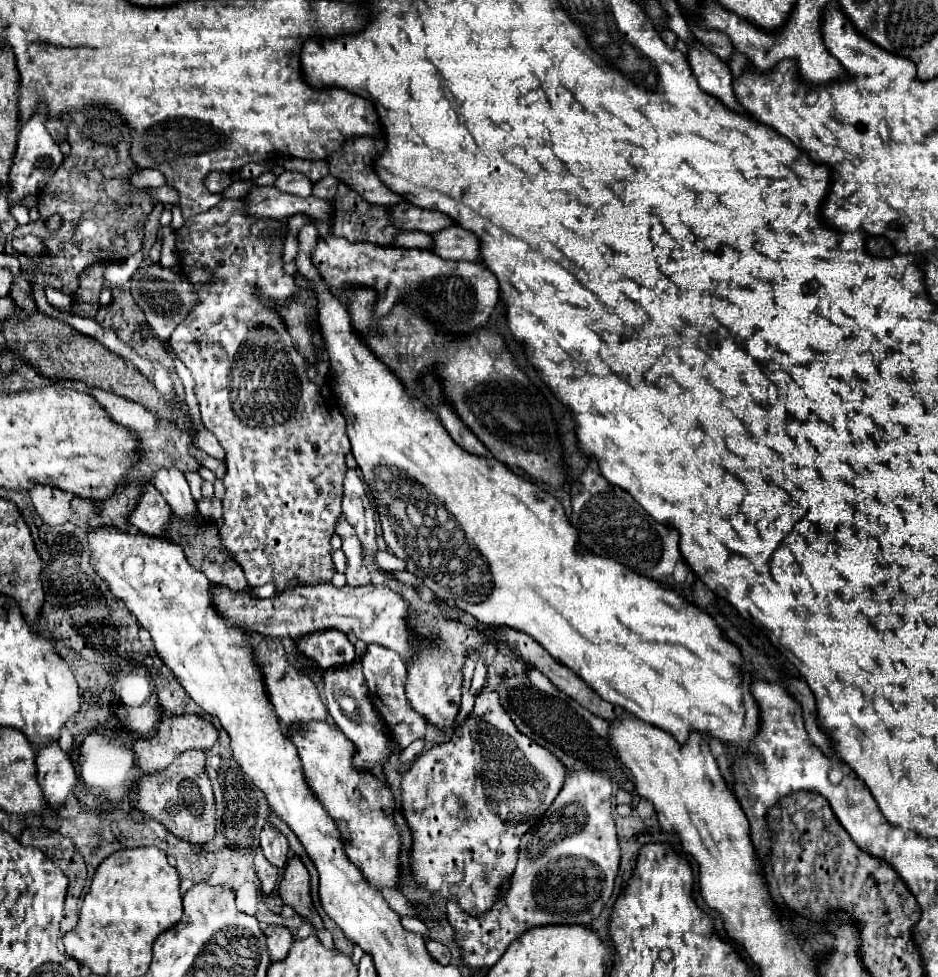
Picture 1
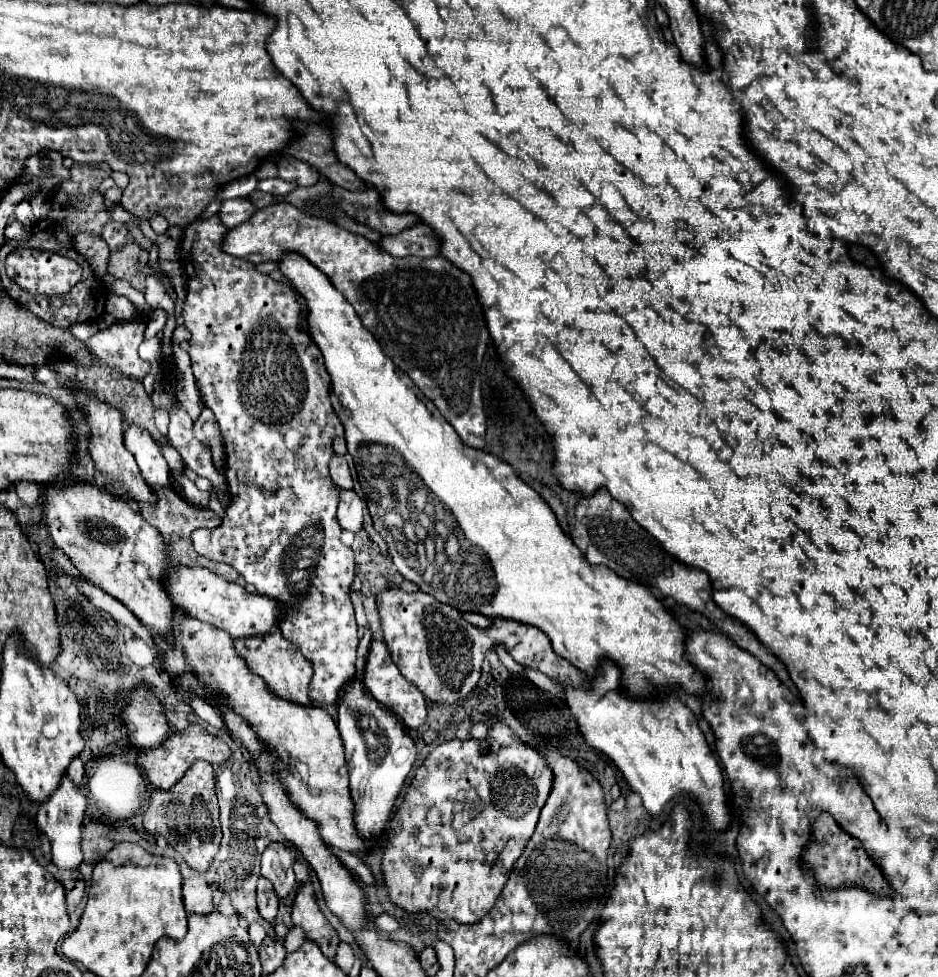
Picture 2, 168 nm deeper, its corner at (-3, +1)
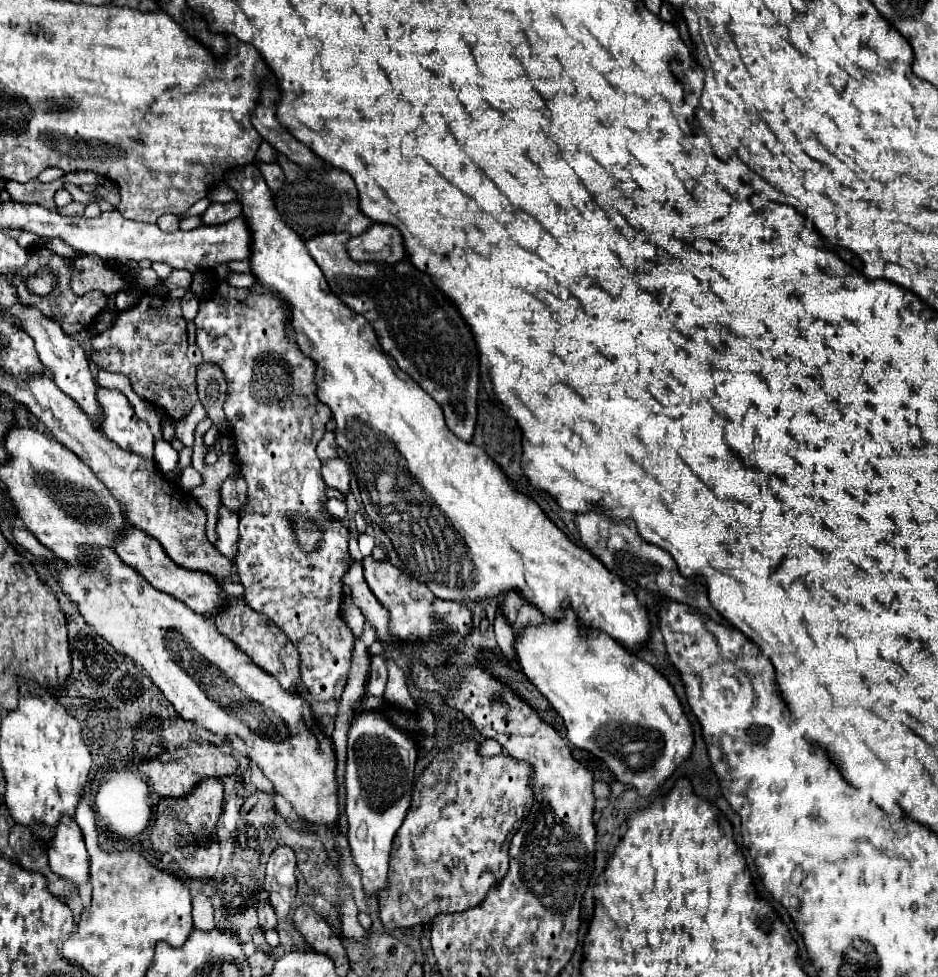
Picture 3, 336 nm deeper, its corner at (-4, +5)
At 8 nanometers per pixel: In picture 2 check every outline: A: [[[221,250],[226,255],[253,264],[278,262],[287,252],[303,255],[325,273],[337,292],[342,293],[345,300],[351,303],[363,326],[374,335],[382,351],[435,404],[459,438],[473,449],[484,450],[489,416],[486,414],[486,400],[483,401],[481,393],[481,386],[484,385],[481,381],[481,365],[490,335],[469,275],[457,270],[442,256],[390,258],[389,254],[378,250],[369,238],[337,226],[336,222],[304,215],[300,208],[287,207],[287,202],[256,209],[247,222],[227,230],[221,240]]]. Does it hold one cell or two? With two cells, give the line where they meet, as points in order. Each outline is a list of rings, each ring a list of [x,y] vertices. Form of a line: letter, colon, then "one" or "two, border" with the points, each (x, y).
A: one

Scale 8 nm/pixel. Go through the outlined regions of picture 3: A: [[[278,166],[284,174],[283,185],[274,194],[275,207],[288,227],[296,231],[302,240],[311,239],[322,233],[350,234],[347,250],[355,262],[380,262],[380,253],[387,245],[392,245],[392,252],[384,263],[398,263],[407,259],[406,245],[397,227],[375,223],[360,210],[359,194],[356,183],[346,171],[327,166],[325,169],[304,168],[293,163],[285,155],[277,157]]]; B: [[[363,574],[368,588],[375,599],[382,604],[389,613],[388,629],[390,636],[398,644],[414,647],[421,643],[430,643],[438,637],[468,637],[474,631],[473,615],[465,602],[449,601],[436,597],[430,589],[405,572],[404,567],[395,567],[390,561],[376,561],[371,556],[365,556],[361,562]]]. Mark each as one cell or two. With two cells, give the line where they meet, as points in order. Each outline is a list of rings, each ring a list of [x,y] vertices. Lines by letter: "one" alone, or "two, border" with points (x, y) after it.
A: two, border (375, 224), (372, 224), (360, 234), (351, 236)
B: one

